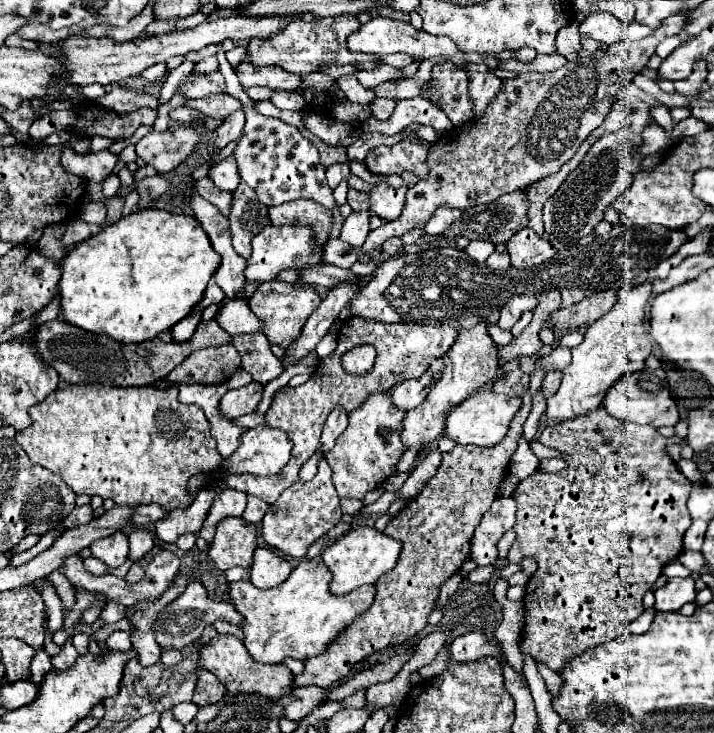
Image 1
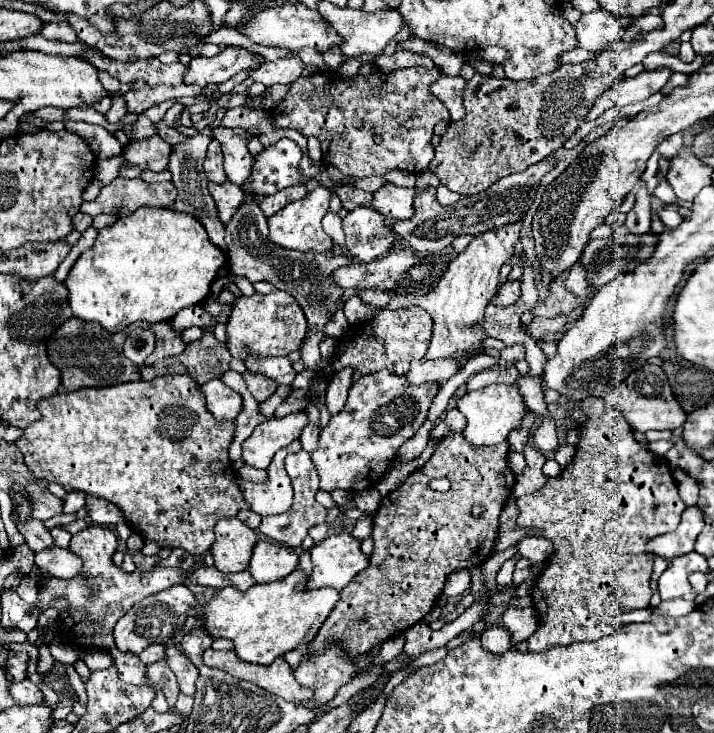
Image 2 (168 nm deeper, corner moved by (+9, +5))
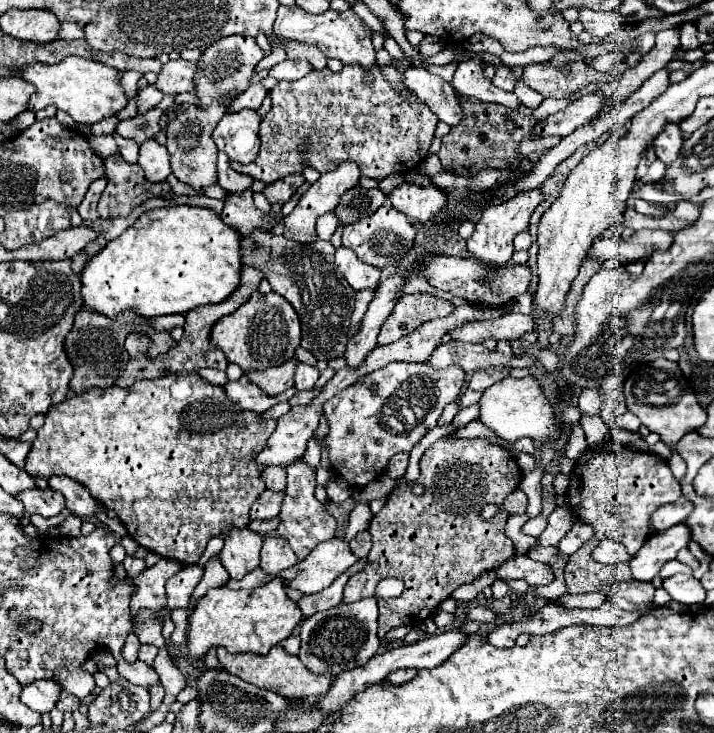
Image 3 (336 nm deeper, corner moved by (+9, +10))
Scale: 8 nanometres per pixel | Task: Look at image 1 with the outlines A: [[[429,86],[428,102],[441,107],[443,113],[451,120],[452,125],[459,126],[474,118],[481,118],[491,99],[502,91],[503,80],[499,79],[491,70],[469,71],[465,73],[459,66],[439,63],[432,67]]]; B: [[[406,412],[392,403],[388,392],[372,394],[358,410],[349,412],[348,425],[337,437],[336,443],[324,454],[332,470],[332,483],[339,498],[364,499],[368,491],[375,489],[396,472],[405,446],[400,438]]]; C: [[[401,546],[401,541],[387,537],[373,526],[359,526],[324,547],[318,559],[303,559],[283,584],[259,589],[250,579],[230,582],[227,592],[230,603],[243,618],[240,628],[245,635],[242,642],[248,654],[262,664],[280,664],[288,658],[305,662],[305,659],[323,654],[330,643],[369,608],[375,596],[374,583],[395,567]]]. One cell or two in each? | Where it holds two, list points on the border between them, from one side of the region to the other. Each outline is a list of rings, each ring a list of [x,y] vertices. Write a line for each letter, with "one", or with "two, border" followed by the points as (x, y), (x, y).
A: two, border (467, 73), (467, 95), (472, 103), (474, 117)
B: one
C: two, border (318, 559), (331, 575), (328, 587), (335, 594), (349, 592), (362, 584), (373, 584)

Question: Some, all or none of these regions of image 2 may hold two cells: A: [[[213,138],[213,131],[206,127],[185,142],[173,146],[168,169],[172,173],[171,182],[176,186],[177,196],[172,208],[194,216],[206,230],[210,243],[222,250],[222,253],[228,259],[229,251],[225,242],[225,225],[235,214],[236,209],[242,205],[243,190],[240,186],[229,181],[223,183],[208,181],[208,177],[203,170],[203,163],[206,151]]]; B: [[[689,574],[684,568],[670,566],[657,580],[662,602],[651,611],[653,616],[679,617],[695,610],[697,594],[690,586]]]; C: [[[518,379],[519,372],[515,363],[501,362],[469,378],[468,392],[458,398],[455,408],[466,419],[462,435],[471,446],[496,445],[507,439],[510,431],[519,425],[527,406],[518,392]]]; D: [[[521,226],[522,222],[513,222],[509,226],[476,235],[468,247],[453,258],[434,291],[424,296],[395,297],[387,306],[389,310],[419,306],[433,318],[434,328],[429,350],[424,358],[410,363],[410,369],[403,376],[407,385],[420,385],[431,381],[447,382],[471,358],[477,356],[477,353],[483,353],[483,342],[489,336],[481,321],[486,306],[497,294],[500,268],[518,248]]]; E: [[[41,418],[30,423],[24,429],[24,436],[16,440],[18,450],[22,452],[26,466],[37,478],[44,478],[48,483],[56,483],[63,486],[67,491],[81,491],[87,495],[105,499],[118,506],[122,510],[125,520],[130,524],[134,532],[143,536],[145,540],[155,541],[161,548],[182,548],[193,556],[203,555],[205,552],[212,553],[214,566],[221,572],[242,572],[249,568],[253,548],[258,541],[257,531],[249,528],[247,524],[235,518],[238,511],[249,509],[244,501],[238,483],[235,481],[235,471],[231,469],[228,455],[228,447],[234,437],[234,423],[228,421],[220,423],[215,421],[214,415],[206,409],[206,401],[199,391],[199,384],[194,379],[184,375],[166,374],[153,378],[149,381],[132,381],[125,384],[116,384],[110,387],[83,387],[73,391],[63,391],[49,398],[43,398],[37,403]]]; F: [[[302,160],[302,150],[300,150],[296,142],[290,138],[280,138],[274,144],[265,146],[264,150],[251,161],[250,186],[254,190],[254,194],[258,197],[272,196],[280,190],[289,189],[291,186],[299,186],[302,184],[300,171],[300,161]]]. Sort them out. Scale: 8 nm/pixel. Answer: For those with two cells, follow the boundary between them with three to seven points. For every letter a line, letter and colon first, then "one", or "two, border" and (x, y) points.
A: two, border (209, 181), (206, 188), (213, 199), (217, 216), (224, 225)
B: two, border (662, 601), (672, 598), (683, 598), (693, 601)
C: two, border (515, 384), (490, 383), (480, 389), (468, 391)
D: two, border (425, 357), (450, 358), (459, 368)
E: two, border (234, 517), (222, 517), (215, 524), (213, 530), (214, 539), (209, 547), (209, 551)
F: one

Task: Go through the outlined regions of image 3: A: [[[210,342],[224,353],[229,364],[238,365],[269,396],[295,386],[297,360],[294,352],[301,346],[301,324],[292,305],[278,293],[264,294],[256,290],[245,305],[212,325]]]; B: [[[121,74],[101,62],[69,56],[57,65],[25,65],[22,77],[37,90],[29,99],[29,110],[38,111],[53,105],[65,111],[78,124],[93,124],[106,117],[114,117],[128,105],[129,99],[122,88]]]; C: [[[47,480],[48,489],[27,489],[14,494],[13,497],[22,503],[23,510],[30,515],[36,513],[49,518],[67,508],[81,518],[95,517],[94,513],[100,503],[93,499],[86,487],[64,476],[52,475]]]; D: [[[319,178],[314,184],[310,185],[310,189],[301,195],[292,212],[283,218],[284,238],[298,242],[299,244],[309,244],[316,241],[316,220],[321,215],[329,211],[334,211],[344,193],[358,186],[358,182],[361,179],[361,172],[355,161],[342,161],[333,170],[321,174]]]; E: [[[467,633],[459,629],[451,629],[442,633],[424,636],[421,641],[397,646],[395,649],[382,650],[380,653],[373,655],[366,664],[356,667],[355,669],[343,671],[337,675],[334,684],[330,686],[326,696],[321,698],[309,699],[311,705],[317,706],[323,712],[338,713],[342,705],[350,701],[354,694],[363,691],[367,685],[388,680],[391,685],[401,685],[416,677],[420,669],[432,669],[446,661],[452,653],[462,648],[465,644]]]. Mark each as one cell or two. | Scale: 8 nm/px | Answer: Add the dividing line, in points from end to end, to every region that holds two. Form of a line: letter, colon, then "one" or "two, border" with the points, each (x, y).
A: two, border (293, 359), (289, 358), (280, 364), (269, 366), (262, 371), (244, 372)
B: one
C: two, border (49, 488), (57, 490), (64, 497), (65, 507)
D: one
E: two, border (419, 669), (415, 667), (398, 668), (388, 675), (388, 679)

